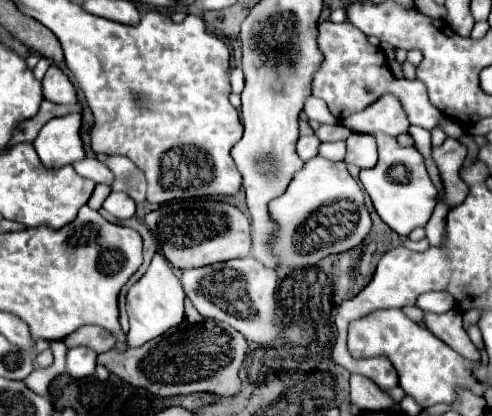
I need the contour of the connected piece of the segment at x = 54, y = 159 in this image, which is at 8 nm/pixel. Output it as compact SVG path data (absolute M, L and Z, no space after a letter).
M71 112L49 120L33 142L45 168L61 168L83 160L85 148L81 140L81 112Z

